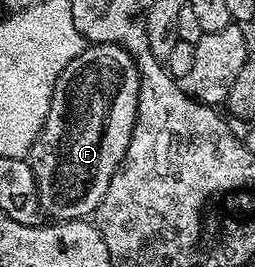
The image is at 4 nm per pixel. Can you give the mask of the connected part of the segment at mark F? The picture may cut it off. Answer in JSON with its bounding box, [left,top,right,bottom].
[29,43,139,222]

